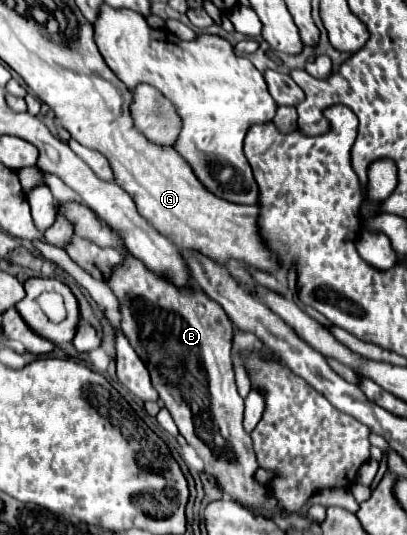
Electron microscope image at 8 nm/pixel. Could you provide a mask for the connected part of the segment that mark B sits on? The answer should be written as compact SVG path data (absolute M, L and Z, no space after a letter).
M57 202L57 212L73 224L73 232L101 248L115 248L123 260L111 268L105 284L113 290L121 310L121 332L135 348L151 374L165 408L171 412L181 436L197 450L225 494L247 504L255 514L269 518L287 516L279 510L277 500L267 496L267 488L253 480L257 460L251 436L243 430L244 399L239 396L231 364L233 324L229 316L197 284L177 288L169 278L151 272L139 258L127 252L119 232L103 224L97 214L79 202Z

